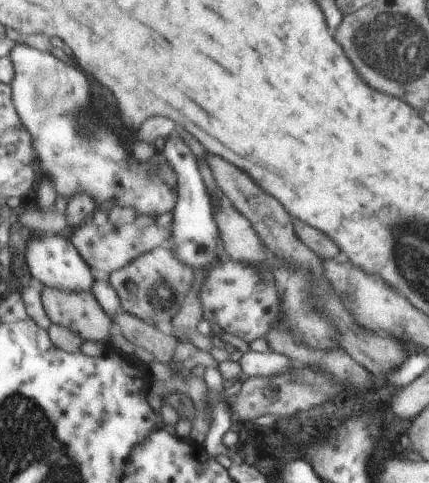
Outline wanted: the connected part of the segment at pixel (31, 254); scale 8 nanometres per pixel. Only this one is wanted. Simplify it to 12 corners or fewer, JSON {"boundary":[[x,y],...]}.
{"boundary":[[69,234],[32,238],[26,265],[44,286],[92,291]]}

